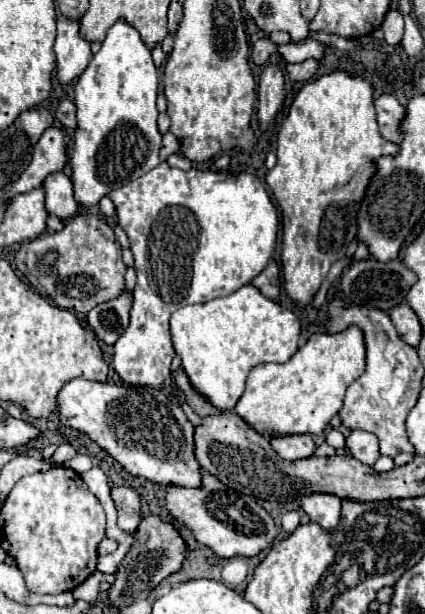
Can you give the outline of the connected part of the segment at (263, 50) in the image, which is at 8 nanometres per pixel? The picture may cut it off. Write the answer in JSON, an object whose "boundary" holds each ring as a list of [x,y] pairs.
{"boundary":[[[261,38],[252,45],[251,48],[251,62],[255,66],[263,66],[267,60],[273,58],[273,54],[277,52],[277,46],[271,44],[267,38]]]}

